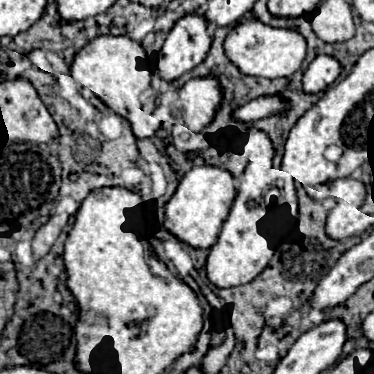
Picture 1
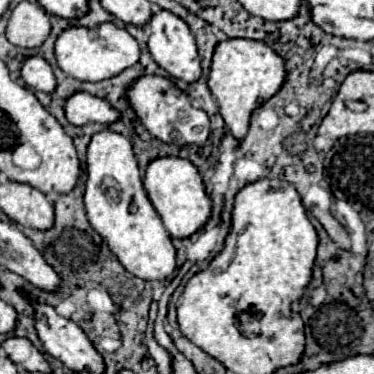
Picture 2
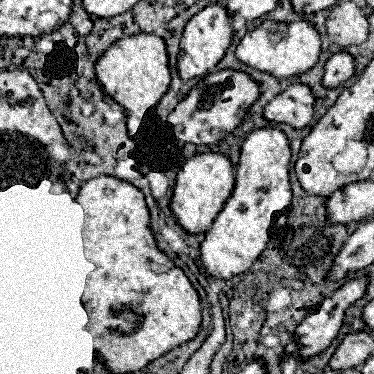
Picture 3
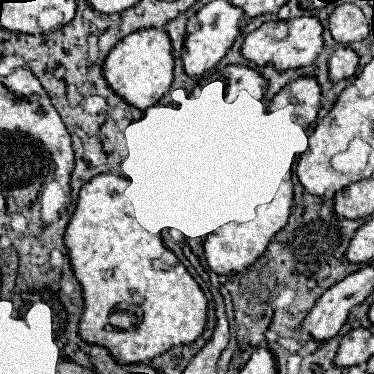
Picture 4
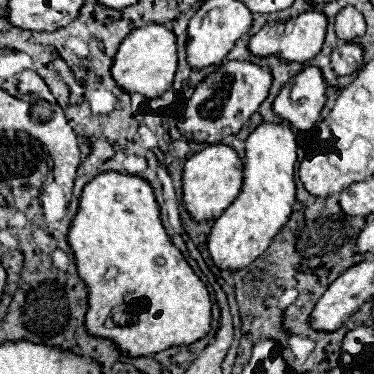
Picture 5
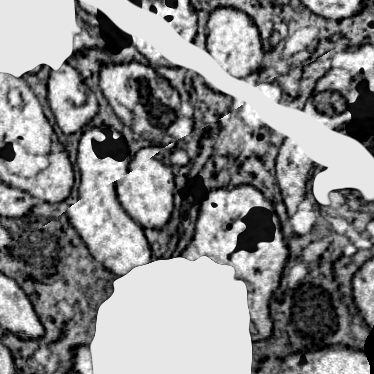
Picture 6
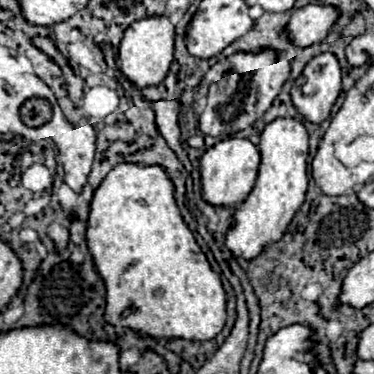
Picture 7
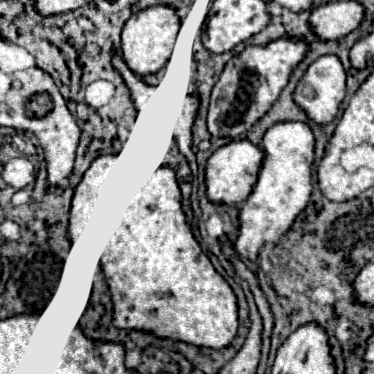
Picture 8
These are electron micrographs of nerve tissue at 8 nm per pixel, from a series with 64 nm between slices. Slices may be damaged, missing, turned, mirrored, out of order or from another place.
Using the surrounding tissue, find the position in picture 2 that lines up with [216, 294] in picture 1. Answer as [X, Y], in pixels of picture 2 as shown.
[168, 288]

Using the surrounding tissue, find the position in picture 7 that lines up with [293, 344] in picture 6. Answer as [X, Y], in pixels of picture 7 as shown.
[77, 332]

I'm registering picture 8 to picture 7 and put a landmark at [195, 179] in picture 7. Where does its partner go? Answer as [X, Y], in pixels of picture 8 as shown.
[196, 184]

